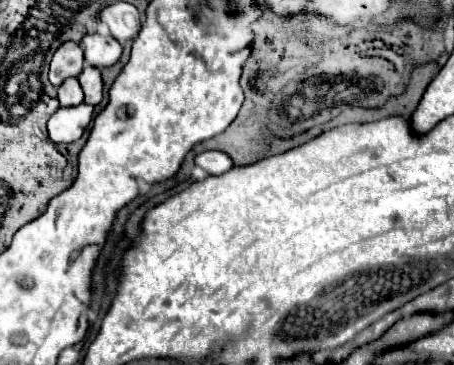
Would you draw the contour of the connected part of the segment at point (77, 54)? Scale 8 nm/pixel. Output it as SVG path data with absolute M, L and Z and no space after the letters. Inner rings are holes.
M67 41L63 43L53 59L51 59L51 69L49 69L49 81L59 87L65 79L69 77L77 77L83 69L83 49L73 43L73 41Z

